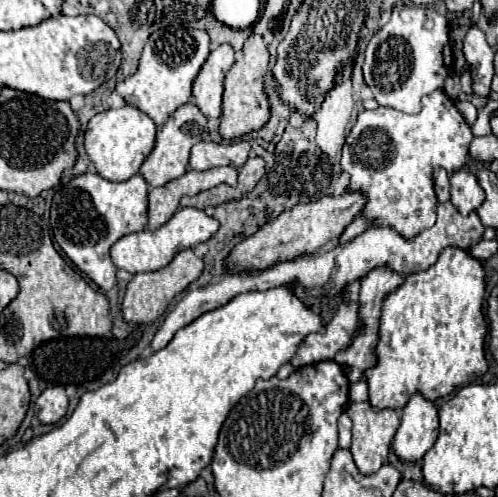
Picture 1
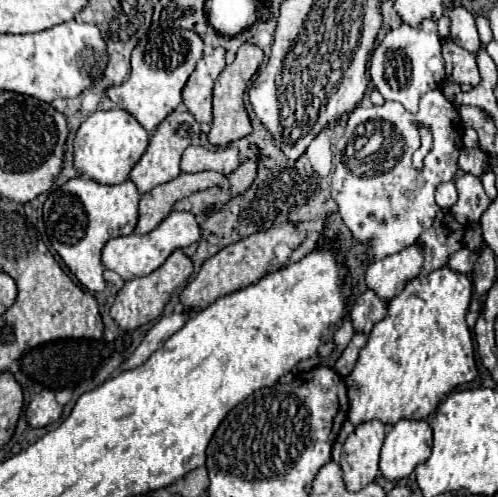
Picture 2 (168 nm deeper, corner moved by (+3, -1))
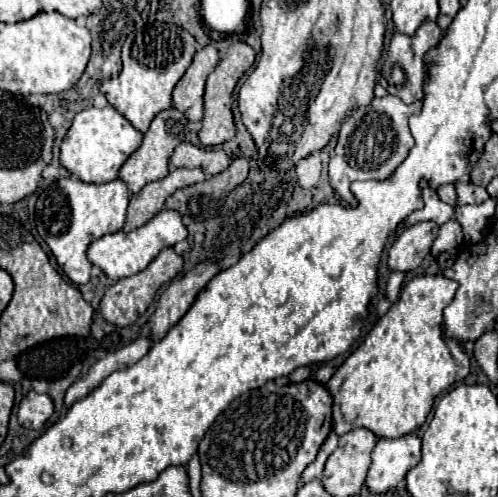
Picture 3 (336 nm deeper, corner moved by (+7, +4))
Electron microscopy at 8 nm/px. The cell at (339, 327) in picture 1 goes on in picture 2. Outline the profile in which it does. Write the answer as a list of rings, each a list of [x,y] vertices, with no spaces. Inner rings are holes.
[[[440,90],[424,94],[416,114],[398,102],[384,102],[382,106],[364,104],[350,112],[346,132],[336,144],[332,198],[354,240],[366,244],[368,262],[402,252],[432,226],[438,212],[434,192],[440,182],[452,180],[458,172],[462,134],[460,114]],[[418,126],[432,128],[434,136],[434,146],[424,158],[422,170],[412,168],[412,154],[420,148]]]

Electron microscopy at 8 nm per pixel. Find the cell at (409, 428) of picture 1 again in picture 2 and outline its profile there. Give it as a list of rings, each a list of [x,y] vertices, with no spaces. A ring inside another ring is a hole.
[[[400,420],[384,440],[380,470],[388,480],[408,478],[410,472],[432,452],[432,428],[426,420]]]

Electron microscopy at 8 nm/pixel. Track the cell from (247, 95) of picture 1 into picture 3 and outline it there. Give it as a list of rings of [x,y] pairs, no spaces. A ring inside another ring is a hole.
[[[234,41],[224,59],[218,63],[218,67],[210,73],[208,81],[206,81],[206,91],[204,91],[204,119],[202,119],[202,129],[198,133],[198,139],[204,147],[214,147],[214,145],[220,145],[224,141],[230,141],[234,135],[236,135],[236,127],[234,127],[234,119],[232,119],[232,91],[238,83],[238,79],[252,67],[256,59],[256,53],[254,49],[244,43],[244,41]]]

